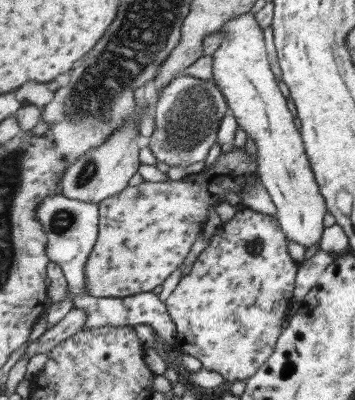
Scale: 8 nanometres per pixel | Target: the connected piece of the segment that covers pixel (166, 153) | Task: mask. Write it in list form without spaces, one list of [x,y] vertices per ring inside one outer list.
[[[184,75],[162,89],[155,107],[155,131],[149,141],[151,153],[157,162],[187,167],[203,161],[209,154],[228,105],[213,79],[201,80]]]

